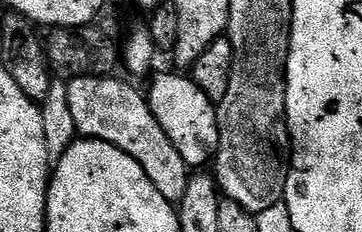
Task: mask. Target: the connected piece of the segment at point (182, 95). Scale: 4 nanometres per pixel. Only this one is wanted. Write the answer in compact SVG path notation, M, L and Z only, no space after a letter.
M158 74L151 79L152 87L146 90L148 106L153 116L158 120L162 132L166 132L170 144L178 148L178 156L182 156L182 160L188 167L207 167L204 165L207 162L209 165L213 161L220 143L213 99L209 98L203 88L193 82L191 77L184 75L183 78L180 74Z

